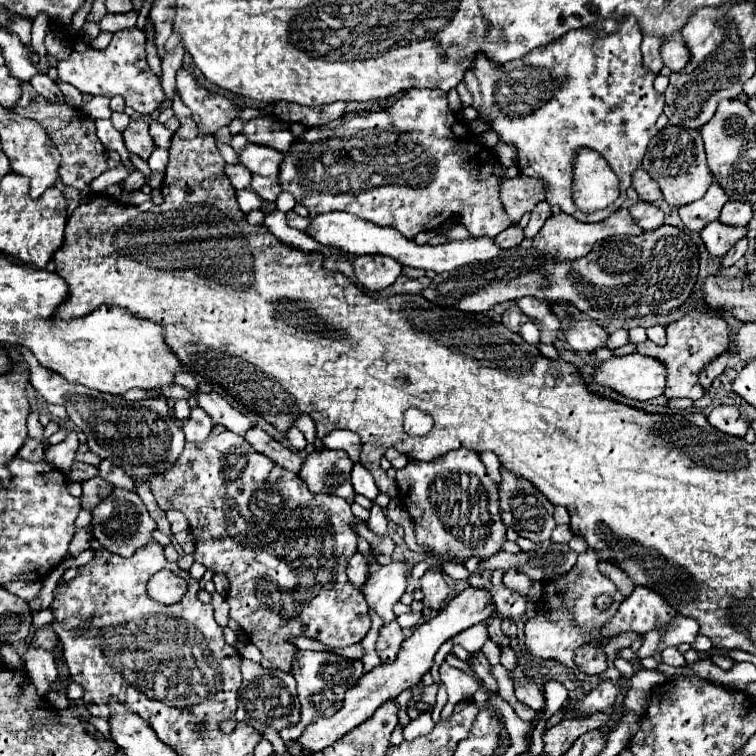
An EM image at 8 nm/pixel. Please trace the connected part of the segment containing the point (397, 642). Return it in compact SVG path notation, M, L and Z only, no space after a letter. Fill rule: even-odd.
M392 621L390 625L384 625L380 629L376 653L382 659L382 663L392 663L396 659L402 641L404 641L404 635L402 635L402 627L398 625L398 621Z

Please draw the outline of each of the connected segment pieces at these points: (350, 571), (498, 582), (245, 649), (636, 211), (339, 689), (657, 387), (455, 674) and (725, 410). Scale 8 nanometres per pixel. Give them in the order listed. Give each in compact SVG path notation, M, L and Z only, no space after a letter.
M356 553L356 555L350 559L348 569L346 569L346 575L348 575L348 581L350 581L356 589L360 589L360 587L364 585L366 577L368 577L368 565L366 565L366 561L364 561L364 557L362 557L360 553Z
M502 571L492 573L490 579L485 579L477 573L472 573L468 578L470 586L484 588L490 591L496 613L508 619L524 619L526 617L526 599L520 593L514 593L502 585Z
M236 641L236 649L240 651L240 655L242 657L246 657L246 659L252 659L252 661L260 661L260 653L258 653L258 649L250 643L250 641Z
M644 201L634 203L634 205L630 207L630 213L632 213L634 221L636 221L644 231L658 229L658 227L664 223L664 219L666 219L666 215L664 215L662 209L658 209L658 207L652 205L652 203L644 203Z
M300 651L296 653L292 663L292 675L298 683L298 701L302 705L302 717L300 717L300 725L294 727L294 731L280 731L280 737L284 741L298 739L300 733L304 733L304 729L312 723L312 719L332 717L332 713L336 713L344 703L346 689L356 685L356 681L364 675L364 663L360 659L346 659L336 653Z
M640 353L612 357L596 367L596 381L630 399L656 399L666 391L666 369L662 361Z
M446 663L440 665L440 681L444 683L444 687L448 691L448 703L442 709L444 721L452 715L452 709L456 703L470 699L480 689L480 683L476 679L472 679L470 675L466 675L460 669L454 669Z
M714 405L708 415L708 423L718 431L736 437L744 437L748 423L744 421L736 405Z

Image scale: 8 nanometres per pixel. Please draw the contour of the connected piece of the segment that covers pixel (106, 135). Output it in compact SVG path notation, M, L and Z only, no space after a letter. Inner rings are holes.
M96 119L96 131L98 131L98 139L106 145L106 149L114 149L118 155L120 155L122 162L127 167L128 171L131 171L131 160L129 152L124 147L124 141L122 141L122 133L114 129L112 121L110 119Z

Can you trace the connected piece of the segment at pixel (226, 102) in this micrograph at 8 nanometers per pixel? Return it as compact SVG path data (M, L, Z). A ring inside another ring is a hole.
M180 69L176 75L176 91L184 105L192 109L192 119L196 121L200 133L214 135L220 127L228 125L238 115L238 107L232 99L206 91L184 69Z

